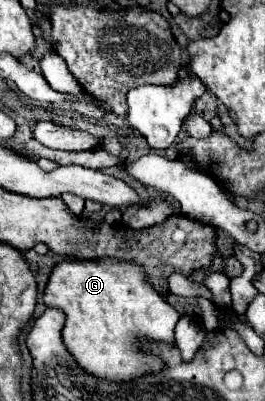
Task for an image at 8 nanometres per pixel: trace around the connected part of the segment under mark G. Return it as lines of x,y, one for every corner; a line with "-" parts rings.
123,260
59,262
55,264
49,276
43,300
47,306
55,306
65,312
67,320
63,328
63,342
67,350
75,356
79,366
85,368
89,374
95,374
107,380
131,380
135,376
143,376
163,368
161,358
139,350
139,340
149,338
155,342
171,342
175,324
179,320
179,312
155,292
141,264
123,262

